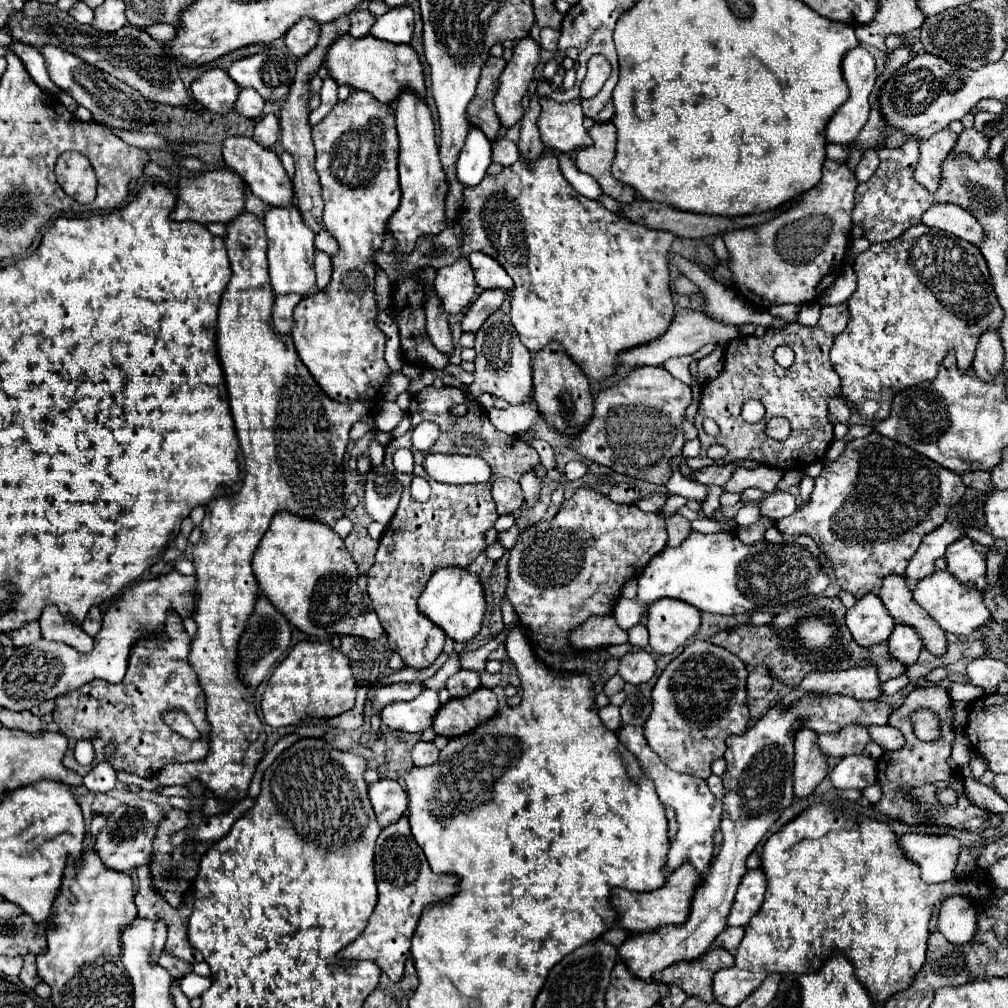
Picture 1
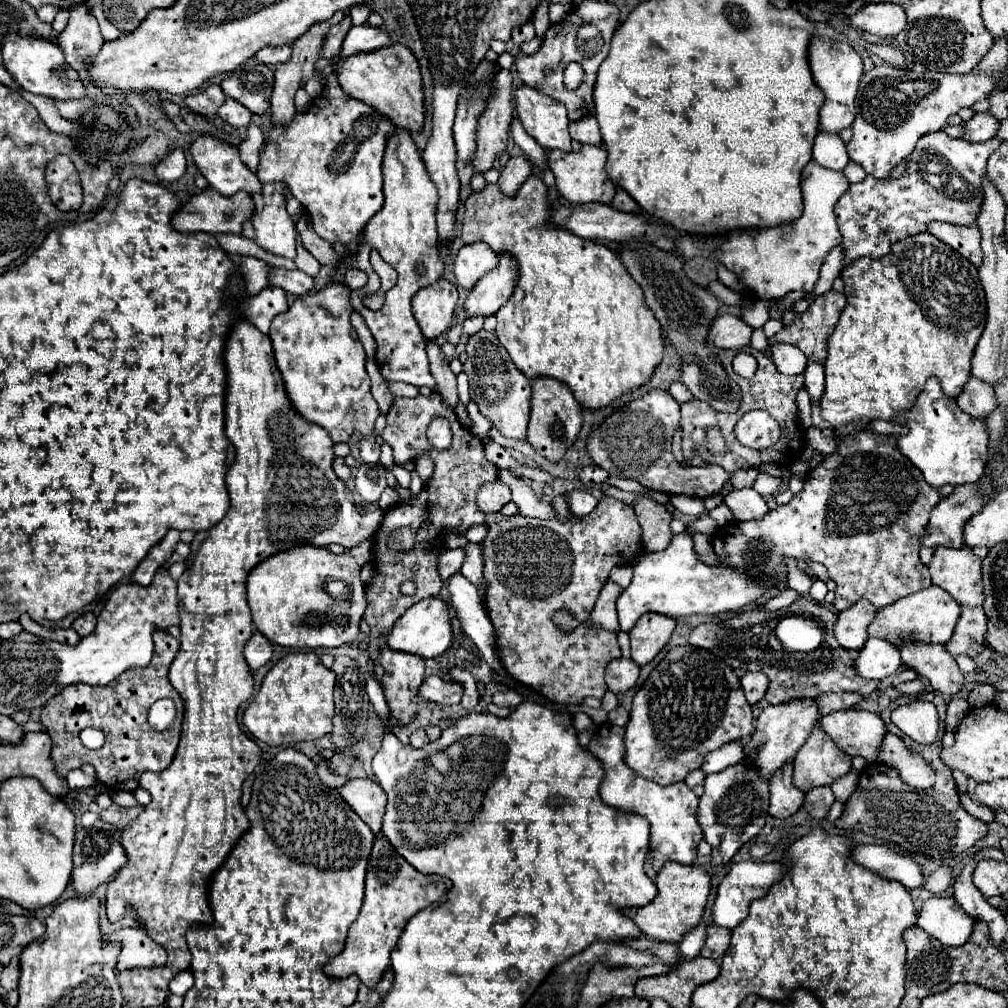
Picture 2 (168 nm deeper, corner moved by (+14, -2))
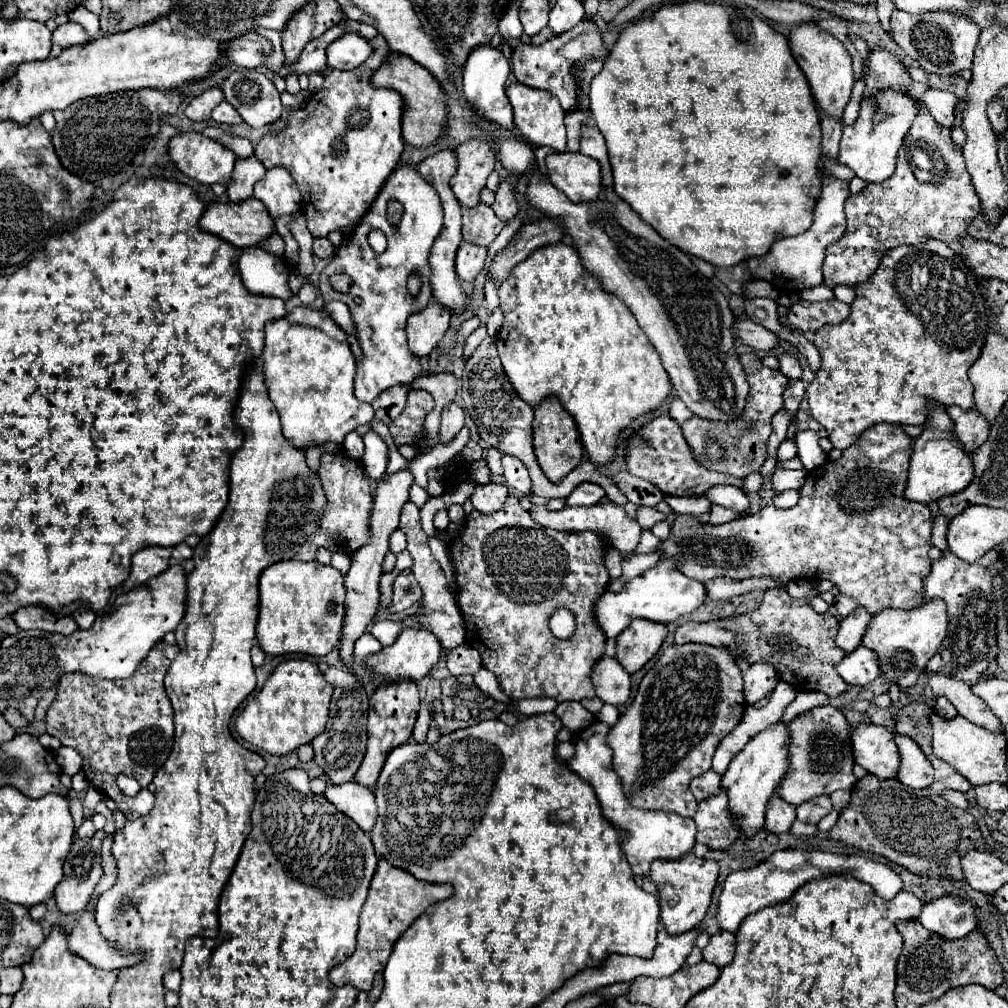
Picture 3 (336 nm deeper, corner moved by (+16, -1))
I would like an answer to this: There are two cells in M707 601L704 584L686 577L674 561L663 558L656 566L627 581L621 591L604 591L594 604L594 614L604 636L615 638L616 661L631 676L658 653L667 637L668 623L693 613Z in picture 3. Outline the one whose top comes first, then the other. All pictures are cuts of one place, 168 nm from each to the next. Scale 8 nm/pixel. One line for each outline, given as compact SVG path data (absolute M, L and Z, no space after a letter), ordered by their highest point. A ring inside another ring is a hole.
M663 558L656 566L627 581L621 591L604 591L594 604L594 614L604 636L617 638L637 618L667 625L683 615L693 613L707 601L704 584L686 577L674 561Z
M633 620L627 629L615 638L615 658L631 676L642 669L658 653L668 628L653 621Z

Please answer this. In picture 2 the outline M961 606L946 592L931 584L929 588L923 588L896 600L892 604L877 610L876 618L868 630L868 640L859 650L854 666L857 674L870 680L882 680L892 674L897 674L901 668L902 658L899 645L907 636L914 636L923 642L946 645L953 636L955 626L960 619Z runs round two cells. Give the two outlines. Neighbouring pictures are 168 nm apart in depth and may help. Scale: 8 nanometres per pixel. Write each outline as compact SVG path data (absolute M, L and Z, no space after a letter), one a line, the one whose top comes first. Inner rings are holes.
M931 584L929 588L908 594L885 608L877 610L876 618L869 627L868 635L869 637L884 638L895 645L900 645L907 636L914 636L915 639L931 644L946 645L953 636L961 612L961 606L946 590Z
M868 637L859 650L854 666L857 674L870 680L882 680L897 674L902 658L899 645L881 637Z

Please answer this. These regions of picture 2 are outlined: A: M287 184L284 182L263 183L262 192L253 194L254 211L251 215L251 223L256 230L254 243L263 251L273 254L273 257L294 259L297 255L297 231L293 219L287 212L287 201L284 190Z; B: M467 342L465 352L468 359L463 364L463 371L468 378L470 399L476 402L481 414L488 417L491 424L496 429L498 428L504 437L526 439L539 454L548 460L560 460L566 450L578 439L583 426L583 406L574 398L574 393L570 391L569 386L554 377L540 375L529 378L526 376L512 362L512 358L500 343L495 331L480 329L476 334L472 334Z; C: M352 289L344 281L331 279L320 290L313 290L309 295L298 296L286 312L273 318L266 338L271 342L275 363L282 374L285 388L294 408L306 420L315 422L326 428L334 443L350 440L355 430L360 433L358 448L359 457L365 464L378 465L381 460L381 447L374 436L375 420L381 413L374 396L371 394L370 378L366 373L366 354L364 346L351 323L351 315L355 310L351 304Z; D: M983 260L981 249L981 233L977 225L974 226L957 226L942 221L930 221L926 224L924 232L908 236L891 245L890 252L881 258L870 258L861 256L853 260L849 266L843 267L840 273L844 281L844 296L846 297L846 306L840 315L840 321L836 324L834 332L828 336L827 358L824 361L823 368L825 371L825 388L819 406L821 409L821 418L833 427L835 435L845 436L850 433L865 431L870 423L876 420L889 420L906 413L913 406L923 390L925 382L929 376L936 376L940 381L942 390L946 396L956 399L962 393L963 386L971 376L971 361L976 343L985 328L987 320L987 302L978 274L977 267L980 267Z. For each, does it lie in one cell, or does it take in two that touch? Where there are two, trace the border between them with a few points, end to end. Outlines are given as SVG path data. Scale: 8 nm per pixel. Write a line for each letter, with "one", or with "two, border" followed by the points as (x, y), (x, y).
A: one
B: two, border (531, 378), (529, 416), (525, 438)
C: one
D: two, border (925, 231), (928, 231), (959, 251), (977, 266)

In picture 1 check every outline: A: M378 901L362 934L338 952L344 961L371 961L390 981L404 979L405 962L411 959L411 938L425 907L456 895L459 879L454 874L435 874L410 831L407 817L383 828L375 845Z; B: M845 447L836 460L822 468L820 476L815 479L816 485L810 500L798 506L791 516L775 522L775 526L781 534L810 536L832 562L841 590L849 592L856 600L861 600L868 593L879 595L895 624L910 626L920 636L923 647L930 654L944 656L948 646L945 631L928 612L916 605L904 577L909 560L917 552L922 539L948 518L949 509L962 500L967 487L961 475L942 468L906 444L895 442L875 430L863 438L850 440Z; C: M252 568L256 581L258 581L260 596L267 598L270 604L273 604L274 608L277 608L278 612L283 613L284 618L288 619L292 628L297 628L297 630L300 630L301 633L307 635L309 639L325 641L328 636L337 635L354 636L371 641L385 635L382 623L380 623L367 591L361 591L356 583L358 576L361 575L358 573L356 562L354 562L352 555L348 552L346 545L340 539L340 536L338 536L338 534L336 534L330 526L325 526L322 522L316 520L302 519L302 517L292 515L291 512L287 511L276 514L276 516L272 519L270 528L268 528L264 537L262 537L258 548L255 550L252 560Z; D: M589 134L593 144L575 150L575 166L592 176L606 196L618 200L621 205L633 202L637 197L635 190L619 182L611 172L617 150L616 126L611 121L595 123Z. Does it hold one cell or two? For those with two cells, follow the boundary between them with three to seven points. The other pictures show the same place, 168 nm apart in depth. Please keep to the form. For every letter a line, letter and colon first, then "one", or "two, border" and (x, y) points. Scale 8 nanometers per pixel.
A: one
B: two, border (903, 578), (896, 574), (887, 575), (880, 585), (879, 594)
C: one
D: one

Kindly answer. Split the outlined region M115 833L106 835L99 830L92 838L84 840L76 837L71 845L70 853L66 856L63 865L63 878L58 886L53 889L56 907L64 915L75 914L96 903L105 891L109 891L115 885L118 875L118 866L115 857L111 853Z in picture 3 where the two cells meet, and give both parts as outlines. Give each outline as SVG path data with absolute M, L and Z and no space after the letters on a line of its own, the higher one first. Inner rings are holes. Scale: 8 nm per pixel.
M99 830L88 840L76 837L73 845L71 845L70 853L66 856L66 862L63 865L62 881L53 889L56 907L64 915L75 914L89 907L90 897L103 873L103 867L101 866L101 848L106 836L103 830Z
M115 833L104 838L101 848L101 866L103 867L102 877L100 877L94 892L90 897L90 904L96 903L105 891L109 891L115 885L118 875L118 866L115 857L111 853L112 843Z

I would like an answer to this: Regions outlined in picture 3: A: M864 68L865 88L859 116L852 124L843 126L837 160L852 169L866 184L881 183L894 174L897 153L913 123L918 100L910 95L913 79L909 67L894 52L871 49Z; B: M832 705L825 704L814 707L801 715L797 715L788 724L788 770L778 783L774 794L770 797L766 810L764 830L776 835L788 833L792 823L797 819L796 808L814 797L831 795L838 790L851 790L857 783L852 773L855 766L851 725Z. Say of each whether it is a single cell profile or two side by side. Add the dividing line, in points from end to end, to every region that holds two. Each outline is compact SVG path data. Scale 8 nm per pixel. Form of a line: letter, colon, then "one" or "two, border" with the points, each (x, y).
A: two, border (909, 95), (904, 95), (890, 88), (879, 92), (870, 100), (863, 100)
B: two, border (774, 794), (785, 800), (795, 808)

